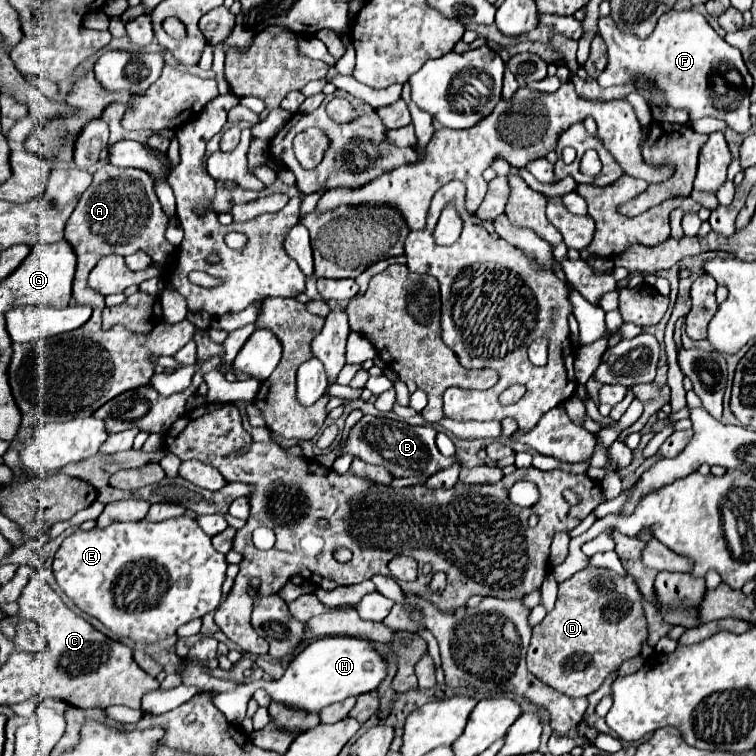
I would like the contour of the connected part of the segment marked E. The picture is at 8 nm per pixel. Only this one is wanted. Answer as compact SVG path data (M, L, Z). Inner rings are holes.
M188 515L160 523L112 523L106 529L76 531L64 539L54 557L54 577L80 611L96 617L114 635L148 645L176 635L180 625L214 611L222 597L226 567L224 555L214 551L210 537Z

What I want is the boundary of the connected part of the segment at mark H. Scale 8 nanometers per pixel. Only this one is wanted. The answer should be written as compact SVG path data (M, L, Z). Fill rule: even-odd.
M332 637L306 645L304 651L290 661L286 673L280 679L264 681L262 687L270 699L280 705L306 713L320 713L332 703L374 691L384 675L386 663L368 641L356 637Z

